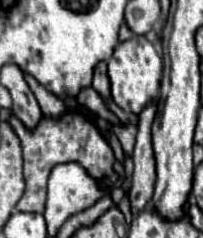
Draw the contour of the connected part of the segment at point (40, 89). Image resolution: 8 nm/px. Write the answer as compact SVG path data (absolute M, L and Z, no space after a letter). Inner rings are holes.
M26 74L26 82L28 82L30 90L34 92L34 96L36 96L38 104L40 104L42 114L52 114L52 118L56 118L56 114L62 114L66 110L64 102L56 94L52 94L50 90L46 90L34 76Z

